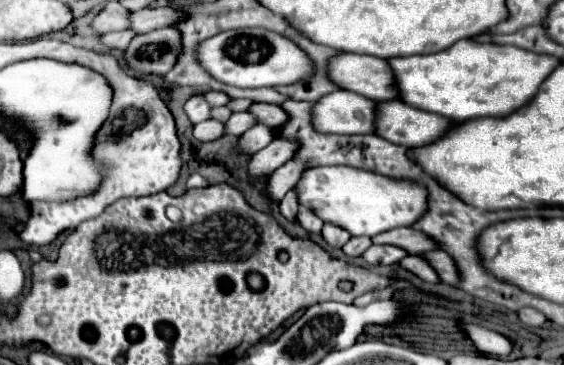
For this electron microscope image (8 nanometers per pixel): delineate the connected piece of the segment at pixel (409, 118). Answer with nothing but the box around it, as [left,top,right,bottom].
[375,100,451,148]

